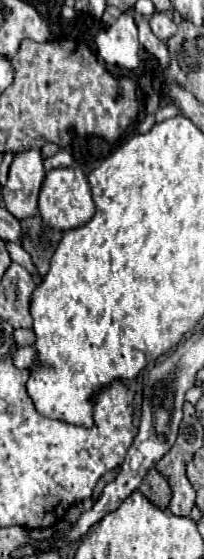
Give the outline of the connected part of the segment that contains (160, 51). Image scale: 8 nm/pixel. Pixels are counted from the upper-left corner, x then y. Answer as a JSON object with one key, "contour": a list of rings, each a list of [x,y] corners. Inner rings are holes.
{"contour":[[[143,19],[141,23],[137,23],[137,27],[139,27],[139,41],[141,41],[141,45],[143,45],[151,55],[157,57],[161,69],[165,71],[165,69],[169,67],[169,51],[167,51],[167,45],[153,35],[153,31],[149,29],[147,19]]]}

